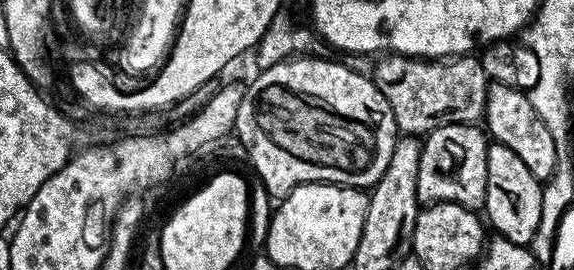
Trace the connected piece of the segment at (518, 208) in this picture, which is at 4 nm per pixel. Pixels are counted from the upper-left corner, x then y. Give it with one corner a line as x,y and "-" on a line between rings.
488,144
487,166
489,179
483,209
490,228
492,225
498,236
509,239
513,243
530,246
533,235
541,223
543,185
533,175
533,171
529,171
529,167
521,163
520,157
513,155
513,151
509,151
509,147
504,145

